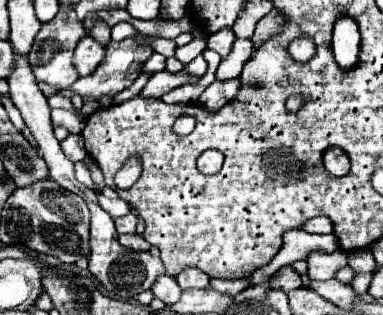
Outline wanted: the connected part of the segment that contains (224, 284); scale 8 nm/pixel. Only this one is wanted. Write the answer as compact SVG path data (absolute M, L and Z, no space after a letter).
M251 275L241 277L241 279L211 279L211 287L215 291L227 293L227 295L237 295L249 285L249 279L251 279Z

